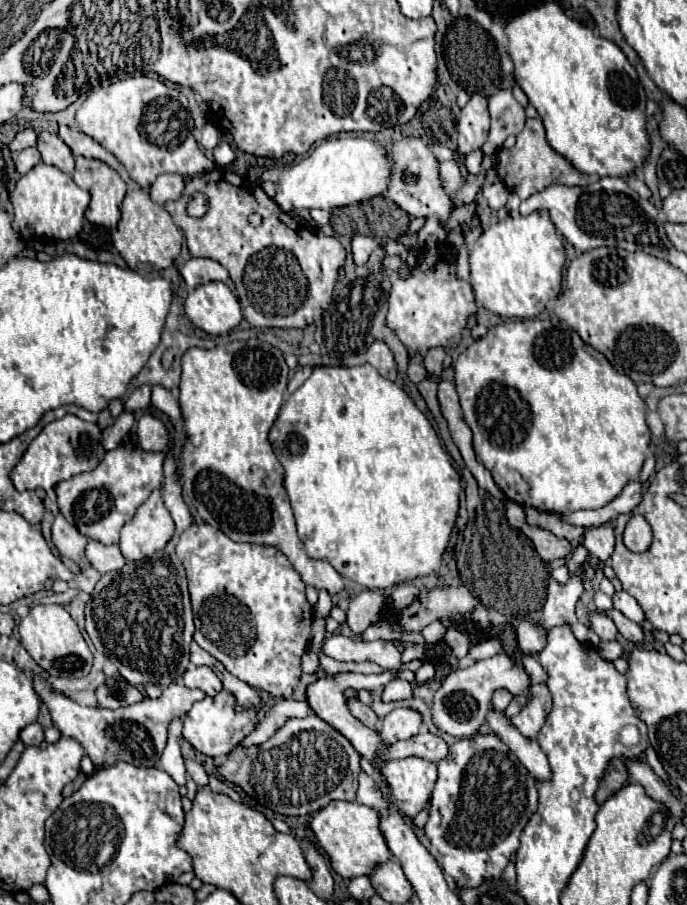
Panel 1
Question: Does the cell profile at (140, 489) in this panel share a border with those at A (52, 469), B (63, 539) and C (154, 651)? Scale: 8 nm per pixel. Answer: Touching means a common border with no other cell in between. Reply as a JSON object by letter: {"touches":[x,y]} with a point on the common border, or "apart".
{"A":{"touches":[80,472]},"B":{"touches":[73,525]},"C":{"touches":[163,470]}}

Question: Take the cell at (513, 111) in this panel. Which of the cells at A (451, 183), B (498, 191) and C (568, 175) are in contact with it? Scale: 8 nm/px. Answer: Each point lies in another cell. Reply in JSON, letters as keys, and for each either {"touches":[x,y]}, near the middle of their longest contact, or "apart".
{"A":"apart","B":"apart","C":{"touches":[522,128]}}

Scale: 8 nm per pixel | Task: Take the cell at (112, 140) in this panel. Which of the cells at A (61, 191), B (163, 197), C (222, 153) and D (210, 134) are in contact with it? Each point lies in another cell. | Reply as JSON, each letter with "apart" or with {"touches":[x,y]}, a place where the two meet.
{"A":"apart","B":{"touches":[165,173]},"C":{"touches":[213,160]},"D":{"touches":[201,148]}}

